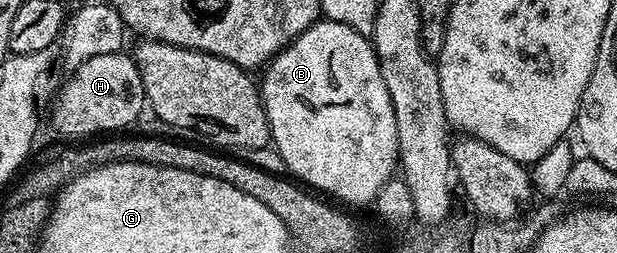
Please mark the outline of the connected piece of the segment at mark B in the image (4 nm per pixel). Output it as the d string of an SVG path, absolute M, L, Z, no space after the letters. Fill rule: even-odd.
M326 20L314 22L308 30L301 32L301 36L293 38L280 54L276 54L262 74L261 93L271 140L274 149L285 160L288 171L300 183L316 186L311 188L324 190L319 191L324 195L332 194L327 195L332 199L340 198L335 199L340 203L352 202L355 206L374 203L381 188L396 173L399 144L393 100L389 100L389 88L385 88L385 76L381 76L379 57L375 55L370 37L357 32L349 24Z

